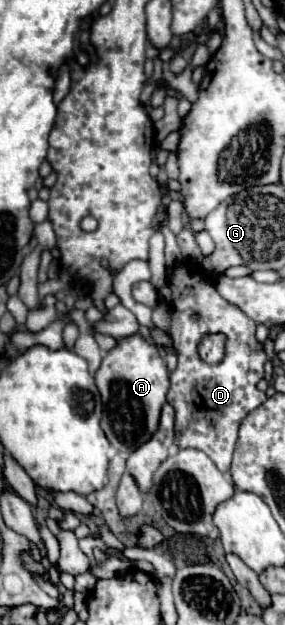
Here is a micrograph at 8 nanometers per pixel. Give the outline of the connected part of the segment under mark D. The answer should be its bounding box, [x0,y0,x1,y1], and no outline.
[168,263,266,471]

